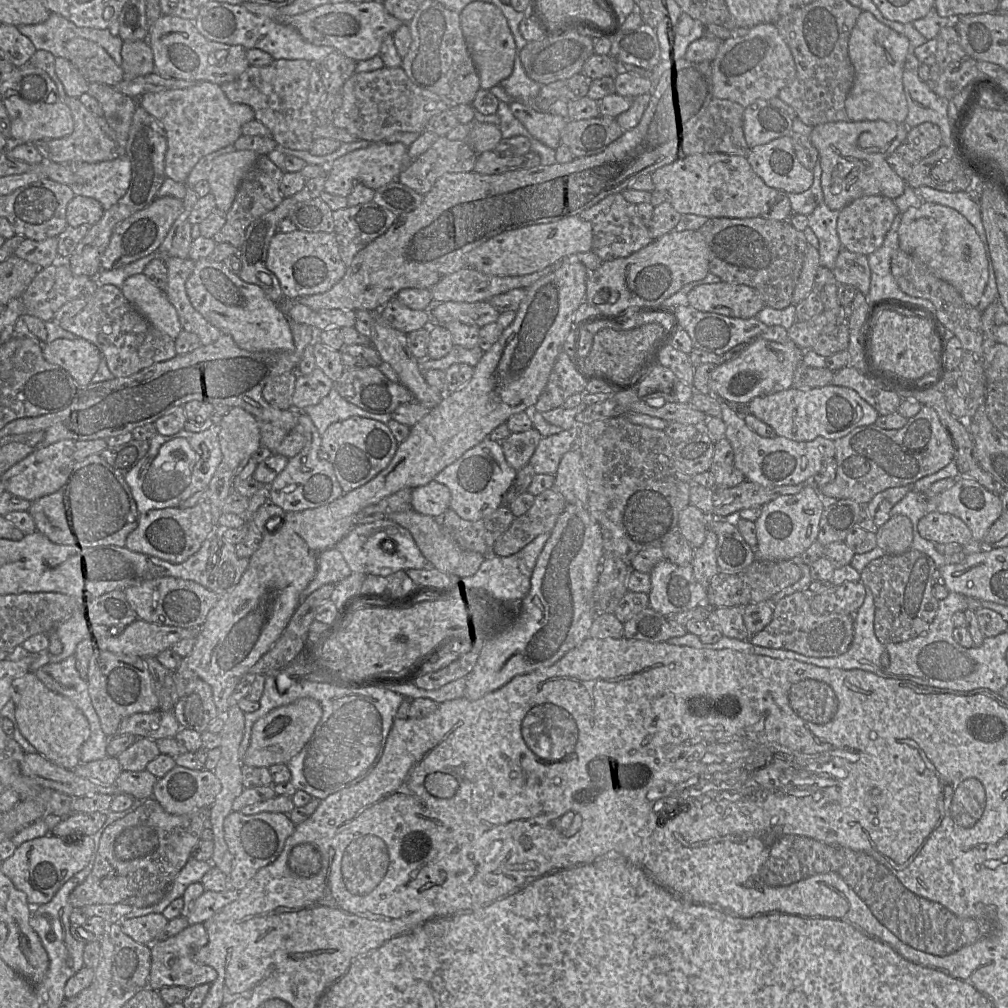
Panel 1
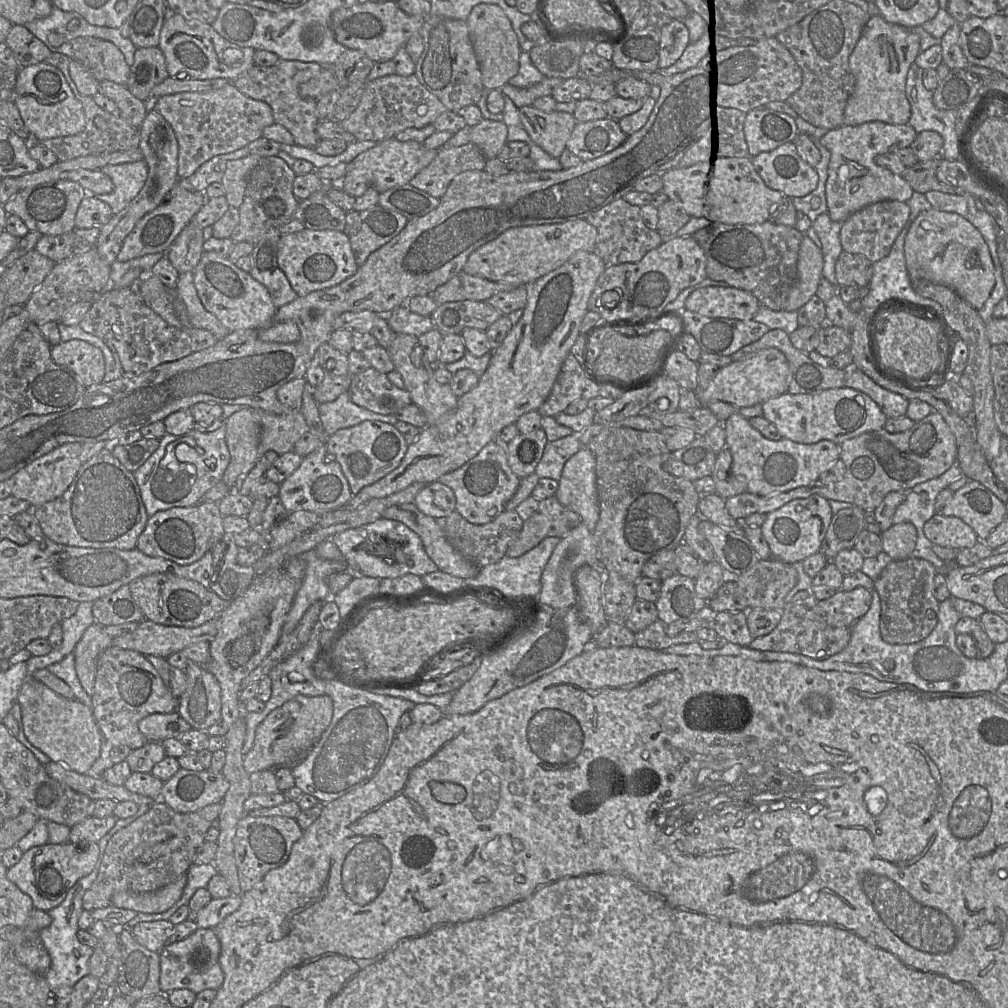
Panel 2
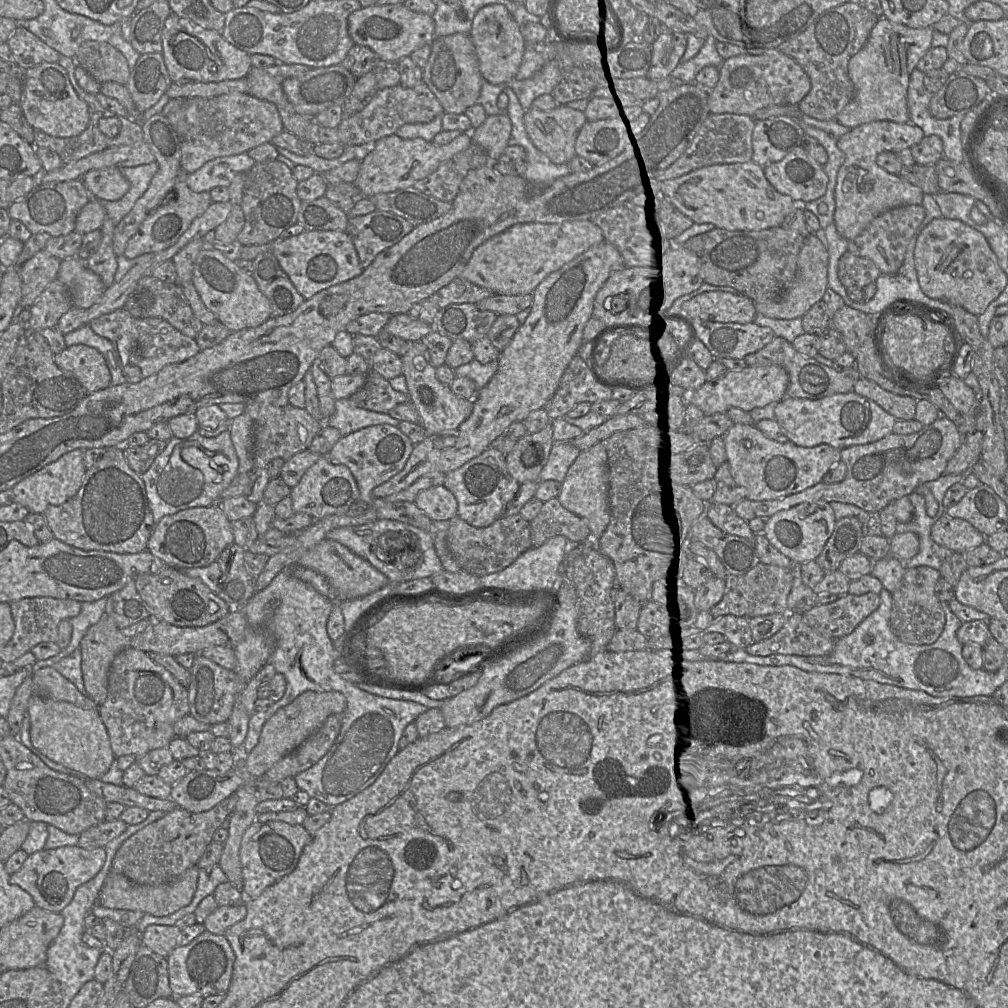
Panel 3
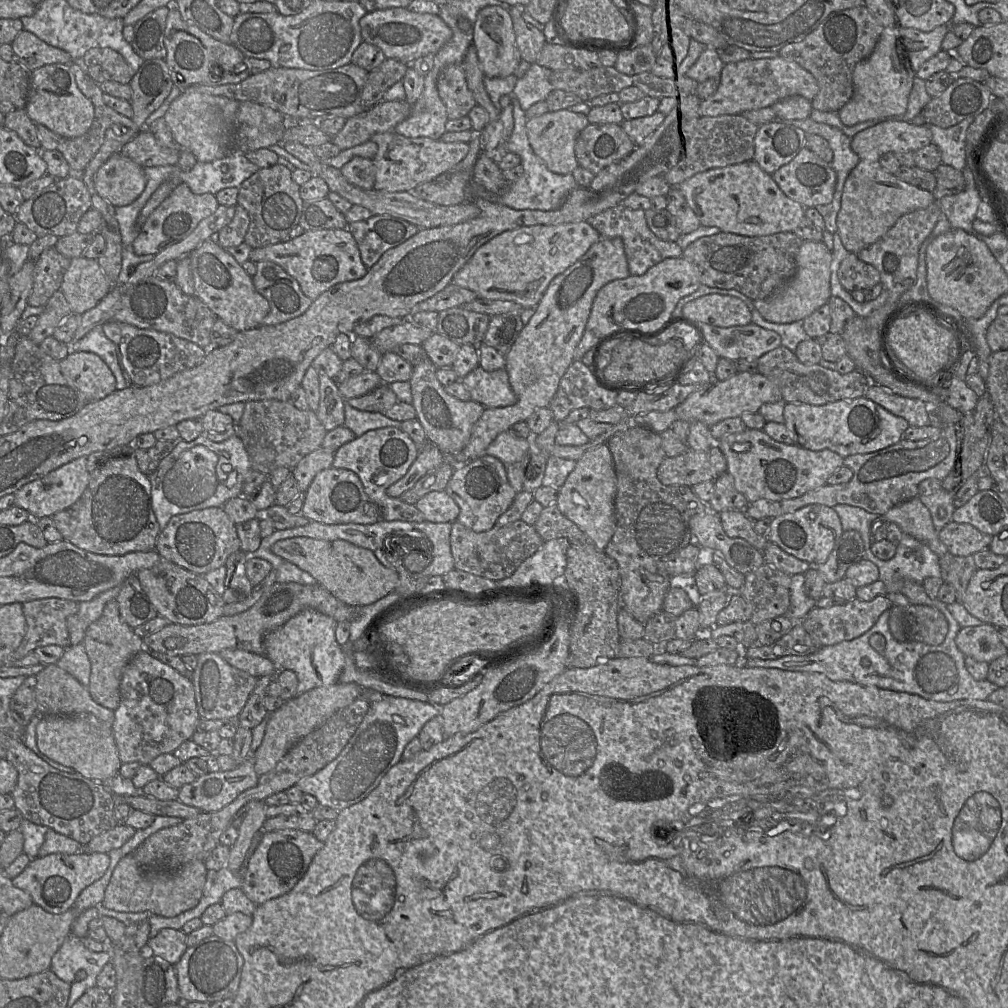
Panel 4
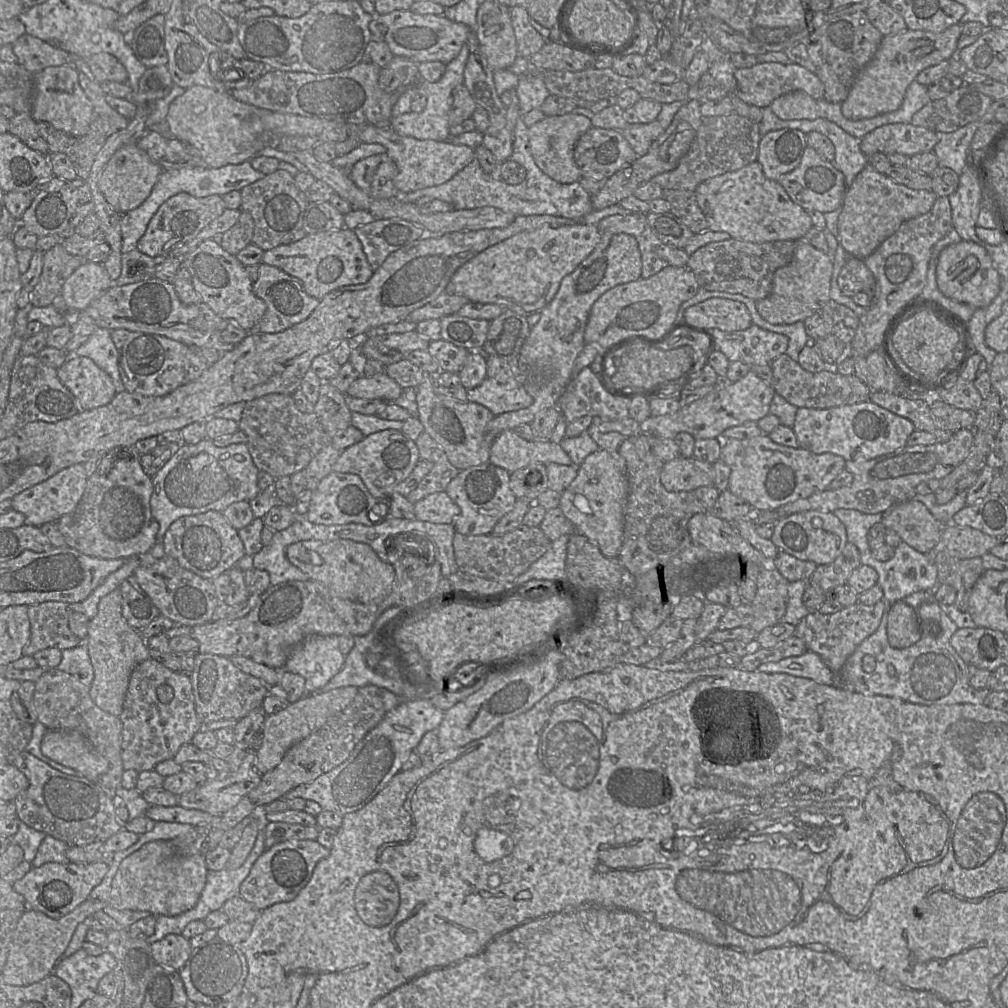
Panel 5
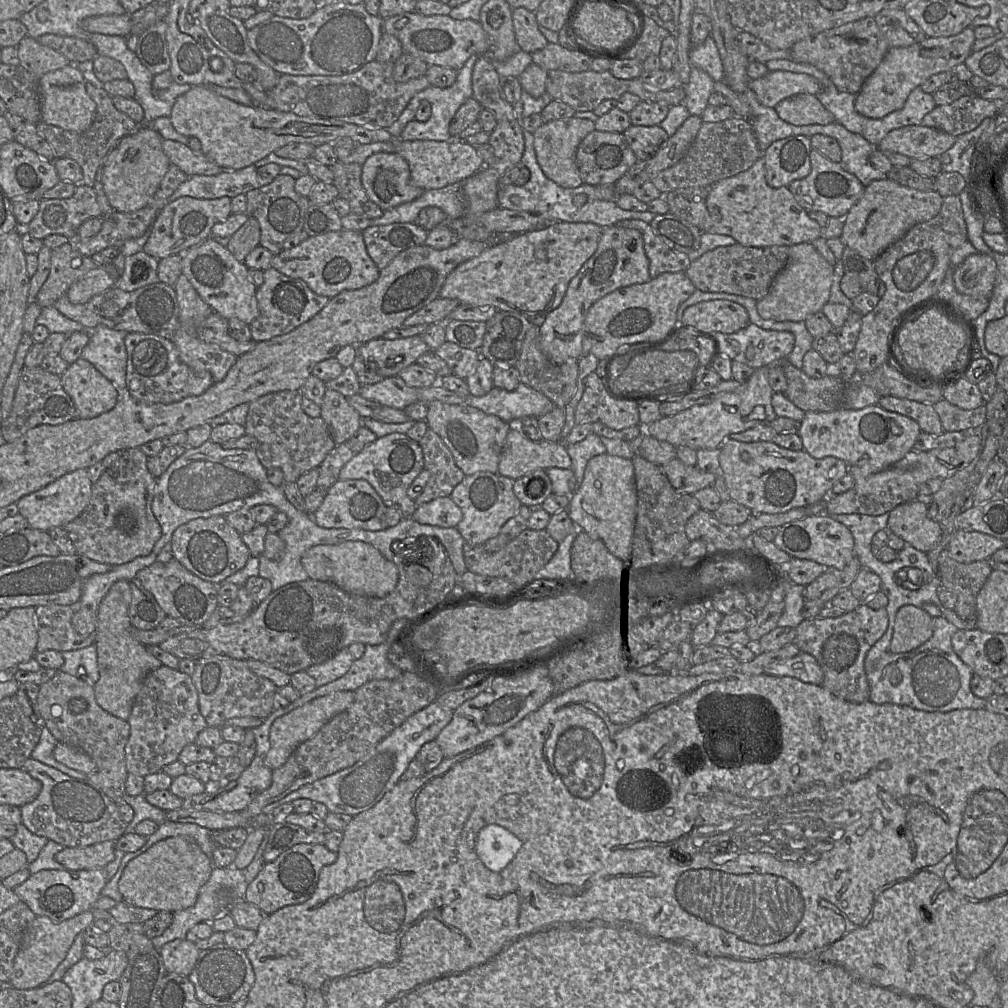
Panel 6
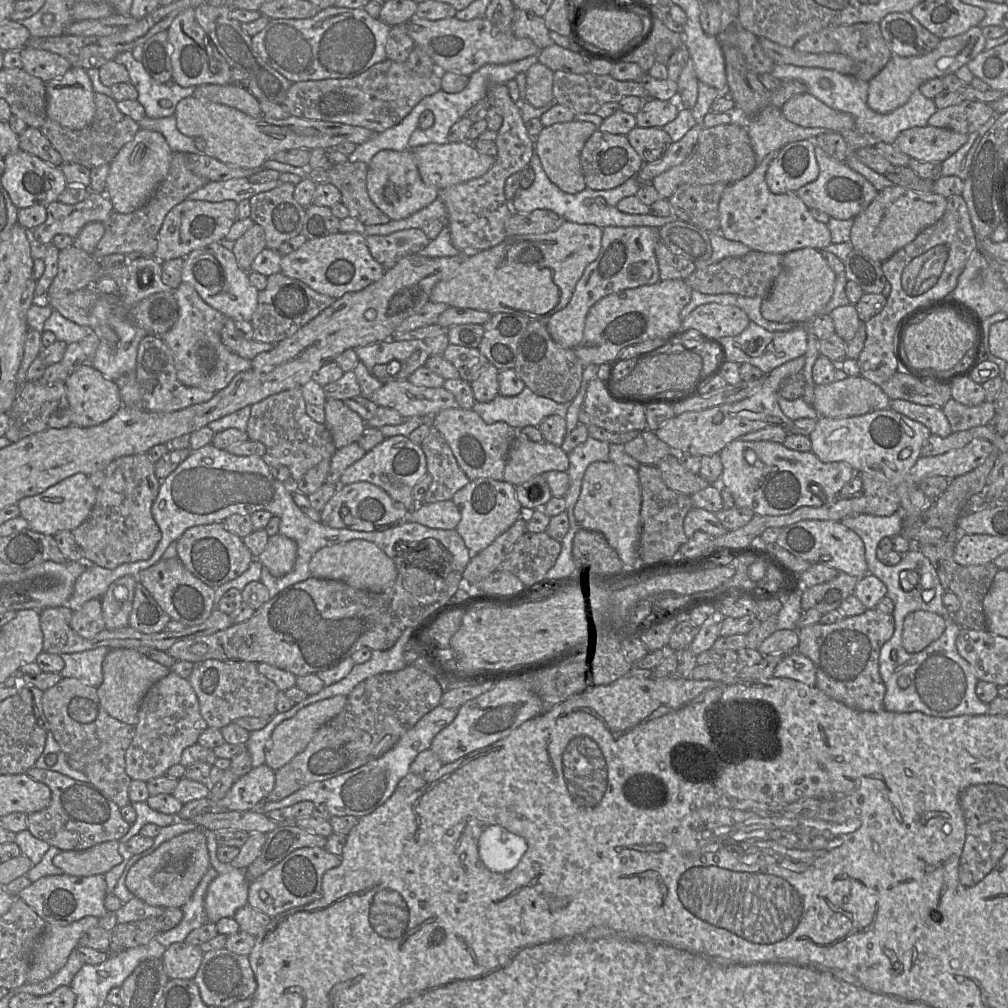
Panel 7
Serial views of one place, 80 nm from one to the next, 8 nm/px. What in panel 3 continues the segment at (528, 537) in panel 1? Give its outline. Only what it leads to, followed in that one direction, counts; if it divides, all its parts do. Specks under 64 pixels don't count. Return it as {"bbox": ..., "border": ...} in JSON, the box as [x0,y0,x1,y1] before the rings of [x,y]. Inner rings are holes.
{"bbox":[529,498,594,548],"border":[[[557,498],[544,502],[537,516],[529,524],[532,548],[541,546],[555,536],[564,536],[571,543],[594,544],[594,537],[586,521],[566,510]]]}

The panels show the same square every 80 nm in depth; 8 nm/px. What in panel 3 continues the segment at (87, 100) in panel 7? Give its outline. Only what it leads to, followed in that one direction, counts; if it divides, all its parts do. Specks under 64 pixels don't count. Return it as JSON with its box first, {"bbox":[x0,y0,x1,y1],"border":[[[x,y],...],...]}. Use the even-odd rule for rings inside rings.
{"bbox":[18,62,90,137],"border":[[[57,62],[41,63],[25,70],[24,86],[18,103],[28,123],[55,137],[78,136],[90,121],[88,105],[71,85],[68,72]]]}

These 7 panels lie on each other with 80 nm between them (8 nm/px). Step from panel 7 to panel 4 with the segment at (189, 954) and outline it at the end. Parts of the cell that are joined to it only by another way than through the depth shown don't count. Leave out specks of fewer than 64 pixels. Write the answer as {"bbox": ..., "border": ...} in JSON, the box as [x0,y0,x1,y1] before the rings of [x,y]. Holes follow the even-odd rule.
{"bbox":[146,928,188,965],"border":[[[164,928],[156,936],[149,938],[146,949],[157,958],[175,965],[188,948],[186,938],[187,934],[181,929]]]}

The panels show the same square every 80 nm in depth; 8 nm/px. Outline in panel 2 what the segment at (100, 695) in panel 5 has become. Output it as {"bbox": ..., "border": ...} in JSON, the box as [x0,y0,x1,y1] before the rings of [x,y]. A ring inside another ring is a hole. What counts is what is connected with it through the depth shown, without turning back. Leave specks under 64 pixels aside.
{"bbox":[73,623,113,697],"border":[[[94,623],[87,628],[73,651],[78,678],[91,697],[94,692],[98,657],[112,646],[112,641],[113,638],[105,632],[104,626]]]}

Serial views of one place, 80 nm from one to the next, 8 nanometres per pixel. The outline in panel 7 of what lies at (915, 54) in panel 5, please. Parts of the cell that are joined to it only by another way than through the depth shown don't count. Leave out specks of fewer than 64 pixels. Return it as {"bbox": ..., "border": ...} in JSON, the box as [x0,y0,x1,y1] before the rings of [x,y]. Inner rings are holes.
{"bbox":[867,26,987,114],"border":[[[976,26],[961,35],[941,39],[935,49],[924,55],[910,57],[892,55],[882,70],[868,81],[867,105],[870,109],[880,114],[892,112],[903,106],[922,83],[934,78],[955,74],[958,69],[967,65],[974,57],[985,50],[986,41],[987,39],[982,34],[982,29]],[[972,38],[975,38],[976,42],[968,55],[965,52],[965,48]]]}

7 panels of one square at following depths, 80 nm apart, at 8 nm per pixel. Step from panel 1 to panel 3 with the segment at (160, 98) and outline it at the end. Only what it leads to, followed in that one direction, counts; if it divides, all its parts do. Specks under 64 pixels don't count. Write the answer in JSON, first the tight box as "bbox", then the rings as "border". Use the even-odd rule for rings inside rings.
{"bbox":[162,92,284,174],"border":[[[241,92],[211,98],[171,98],[162,113],[174,128],[180,141],[181,169],[190,174],[206,162],[222,156],[247,152],[284,130],[277,107]]]}

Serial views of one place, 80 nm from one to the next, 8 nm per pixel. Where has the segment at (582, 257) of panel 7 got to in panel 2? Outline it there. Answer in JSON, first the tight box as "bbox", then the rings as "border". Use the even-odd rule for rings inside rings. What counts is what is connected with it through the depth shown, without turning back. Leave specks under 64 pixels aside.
{"bbox":[464,219,598,287],"border":[[[586,219],[513,227],[473,251],[464,266],[467,274],[514,287],[526,286],[563,265],[578,251],[594,252],[598,231]]]}

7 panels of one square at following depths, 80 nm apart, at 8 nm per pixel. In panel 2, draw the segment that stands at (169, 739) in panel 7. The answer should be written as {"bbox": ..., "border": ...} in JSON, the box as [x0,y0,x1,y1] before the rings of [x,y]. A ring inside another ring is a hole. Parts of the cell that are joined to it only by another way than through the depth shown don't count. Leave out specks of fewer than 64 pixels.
{"bbox":[92,646,179,750],"border":[[[111,646],[98,657],[92,702],[94,717],[106,741],[112,746],[126,745],[135,750],[150,742],[140,732],[139,721],[153,713],[176,712],[179,698],[167,689],[143,654]]]}

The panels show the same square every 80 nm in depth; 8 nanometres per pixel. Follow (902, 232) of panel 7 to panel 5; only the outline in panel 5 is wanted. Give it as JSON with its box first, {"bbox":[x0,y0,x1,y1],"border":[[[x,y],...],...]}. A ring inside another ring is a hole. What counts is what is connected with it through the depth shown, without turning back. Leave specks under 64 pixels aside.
{"bbox":[837,162,937,259],"border":[[[868,162],[846,189],[837,224],[839,243],[848,255],[865,259],[903,222],[929,212],[937,198],[933,191],[914,190],[895,182]]]}

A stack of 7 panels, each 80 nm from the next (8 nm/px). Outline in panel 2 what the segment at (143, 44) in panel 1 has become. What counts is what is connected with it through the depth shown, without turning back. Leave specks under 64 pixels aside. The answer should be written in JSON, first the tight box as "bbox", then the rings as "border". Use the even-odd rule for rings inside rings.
{"bbox":[126,47,167,102],"border":[[[159,47],[137,48],[126,87],[135,97],[146,102],[152,89],[167,77],[165,57]]]}

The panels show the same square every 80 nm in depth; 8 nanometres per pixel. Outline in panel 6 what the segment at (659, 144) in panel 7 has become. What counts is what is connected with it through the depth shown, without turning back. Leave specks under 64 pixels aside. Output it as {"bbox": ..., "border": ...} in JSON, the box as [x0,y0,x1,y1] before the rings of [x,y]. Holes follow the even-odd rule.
{"bbox":[623,125,669,160],"border":[[[659,125],[634,126],[627,128],[623,135],[638,160],[652,158],[669,135]]]}

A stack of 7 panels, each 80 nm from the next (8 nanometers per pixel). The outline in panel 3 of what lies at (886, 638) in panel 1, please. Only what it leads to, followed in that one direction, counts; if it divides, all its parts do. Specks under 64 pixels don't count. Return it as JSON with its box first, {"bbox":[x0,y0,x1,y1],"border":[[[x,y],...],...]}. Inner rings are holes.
{"bbox":[889,566,945,645],"border":[[[928,566],[905,569],[899,588],[891,593],[892,608],[889,617],[893,634],[902,642],[927,645],[940,637],[945,626],[945,614],[935,594],[935,585],[940,577],[938,570]]]}

